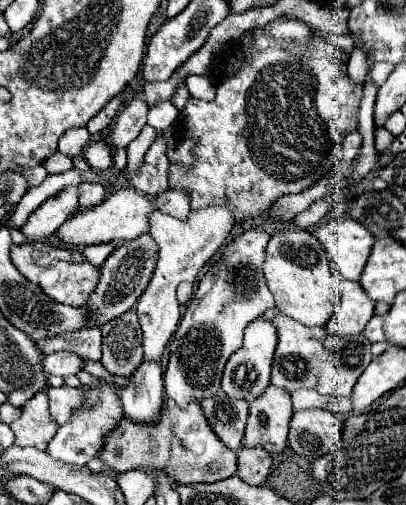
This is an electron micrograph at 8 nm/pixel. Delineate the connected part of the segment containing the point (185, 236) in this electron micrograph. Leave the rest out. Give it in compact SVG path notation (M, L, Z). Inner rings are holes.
M209 206L209 208L203 208L203 210L193 210L189 214L187 220L177 220L173 216L167 216L167 214L161 214L159 210L155 210L153 216L149 216L149 234L153 236L153 240L159 244L159 262L157 262L157 268L153 272L153 278L147 286L147 290L143 292L143 296L139 298L137 302L137 310L139 310L139 324L143 328L143 350L145 350L145 358L147 360L159 360L169 338L173 336L177 324L179 324L179 302L175 298L175 290L181 282L195 282L195 278L199 276L201 268L213 260L213 256L217 254L217 250L221 248L221 244L225 242L225 238L229 236L231 228L233 228L233 214L231 210L223 208L223 206Z

